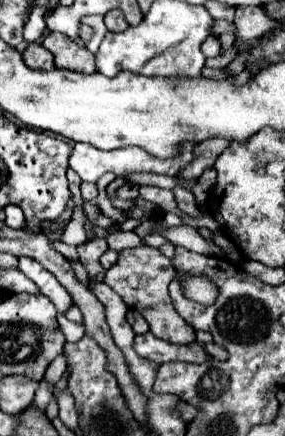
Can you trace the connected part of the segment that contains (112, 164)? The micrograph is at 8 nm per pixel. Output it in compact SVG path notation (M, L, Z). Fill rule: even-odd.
M78 142L78 144L74 144L72 156L70 156L70 168L84 182L96 182L106 172L114 172L116 176L124 176L128 172L156 172L156 174L166 174L166 176L178 176L180 170L192 162L192 158L194 158L192 152L194 152L194 148L190 144L186 144L182 148L182 156L172 158L172 160L158 160L158 158L150 156L148 152L142 152L142 148L138 148L138 146L130 146L130 148L122 148L122 150L114 150L114 152L102 152L90 144Z

